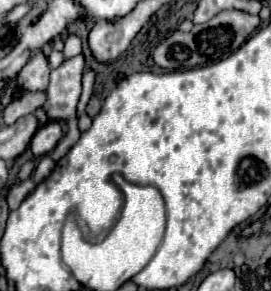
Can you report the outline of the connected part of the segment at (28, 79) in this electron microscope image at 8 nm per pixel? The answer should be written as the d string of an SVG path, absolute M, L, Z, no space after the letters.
M36 53L18 73L18 85L26 91L46 91L50 67L44 53Z

